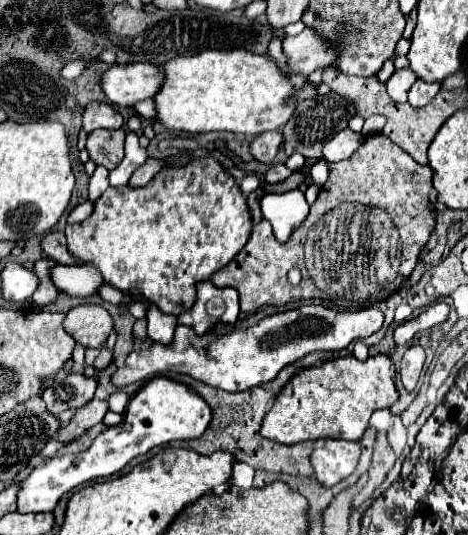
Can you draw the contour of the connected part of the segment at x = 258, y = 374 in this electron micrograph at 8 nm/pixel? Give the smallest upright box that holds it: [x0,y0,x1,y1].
[112,303,384,391]

